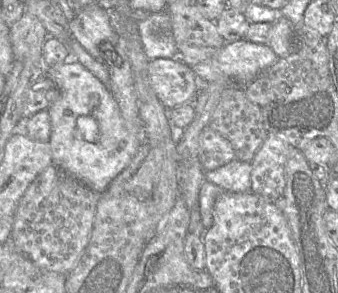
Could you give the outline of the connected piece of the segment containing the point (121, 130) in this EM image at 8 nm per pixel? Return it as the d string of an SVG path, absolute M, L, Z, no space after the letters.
M71 58L46 69L46 72L52 76L61 92L59 99L48 109L51 122L48 143L52 152L52 163L97 194L101 194L106 191L111 181L129 165L140 144L140 139L128 129L109 88L77 60Z

